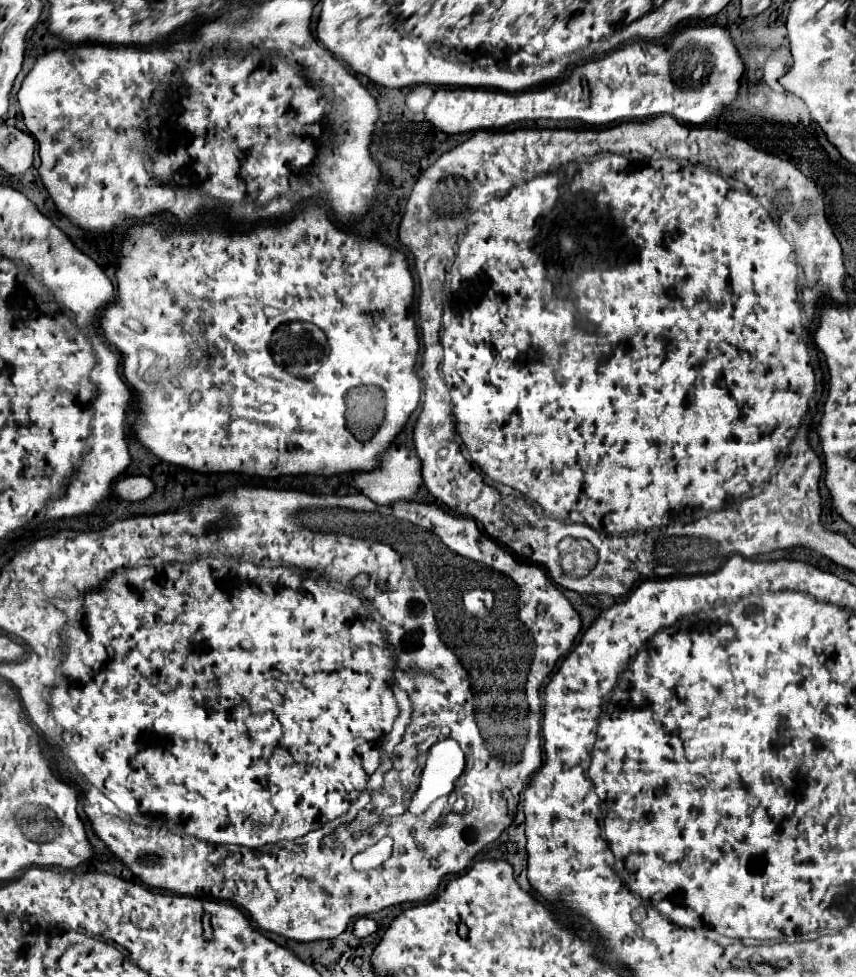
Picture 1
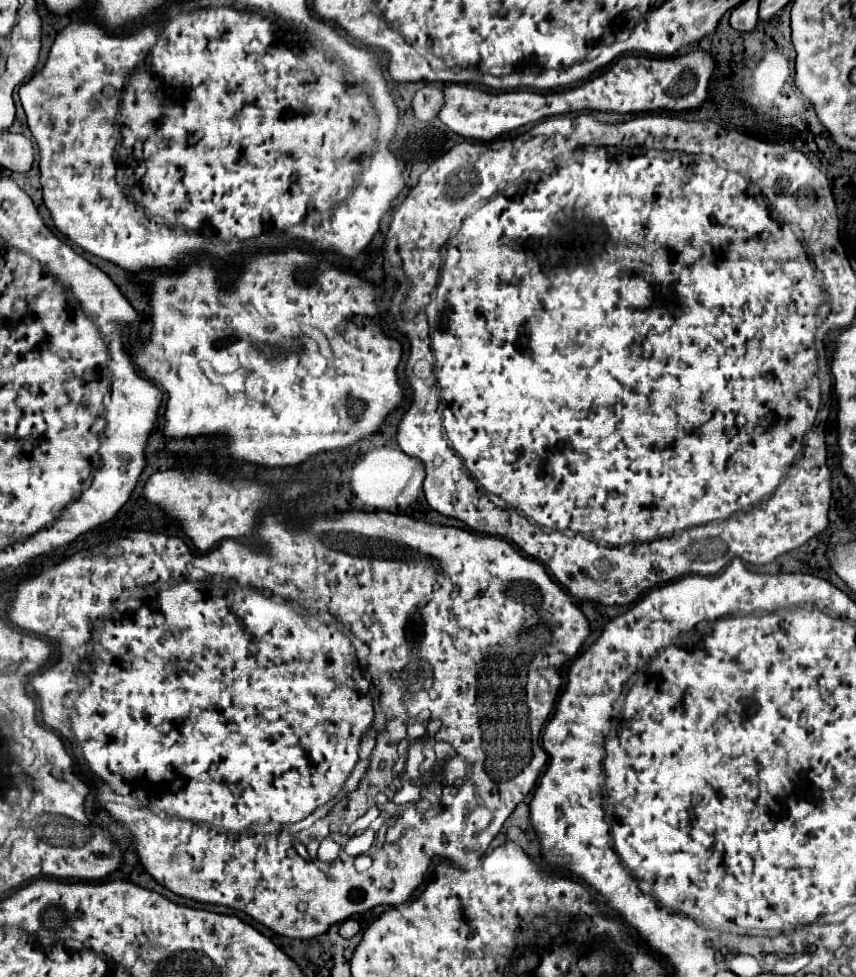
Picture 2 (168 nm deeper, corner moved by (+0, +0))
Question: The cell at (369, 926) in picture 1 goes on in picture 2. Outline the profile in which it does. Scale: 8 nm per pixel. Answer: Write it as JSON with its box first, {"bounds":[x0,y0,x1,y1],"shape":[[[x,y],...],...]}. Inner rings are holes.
{"bounds":[338,918,360,938],"shape":[[[356,918],[344,920],[342,926],[340,926],[340,930],[338,930],[338,934],[340,934],[342,938],[352,938],[352,936],[356,936],[358,932],[360,932],[360,920],[356,920]]]}

